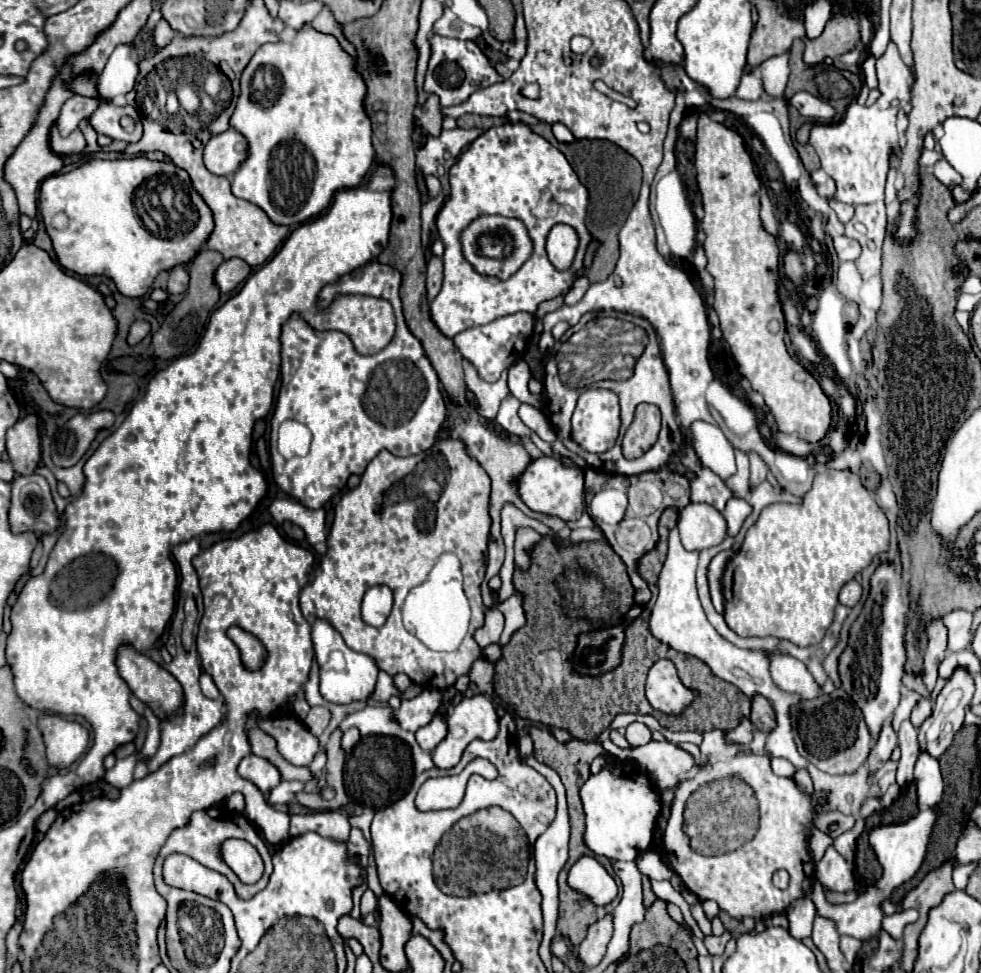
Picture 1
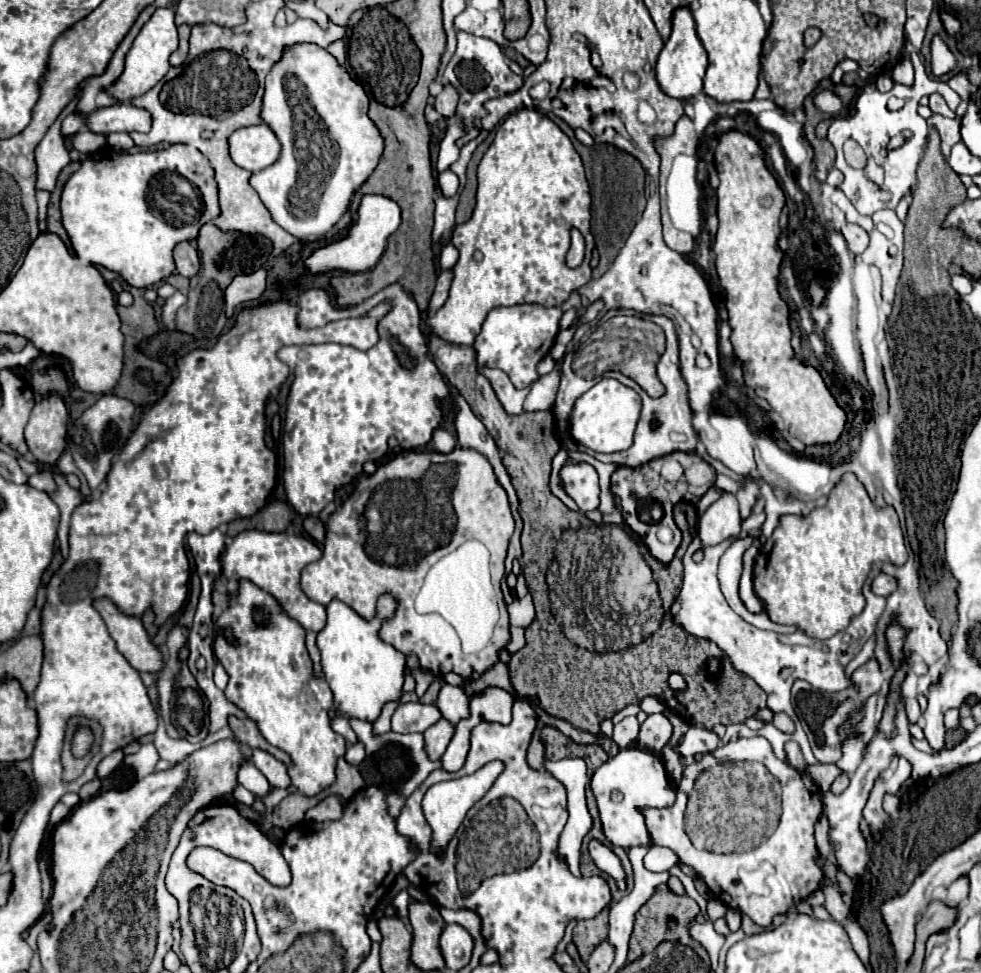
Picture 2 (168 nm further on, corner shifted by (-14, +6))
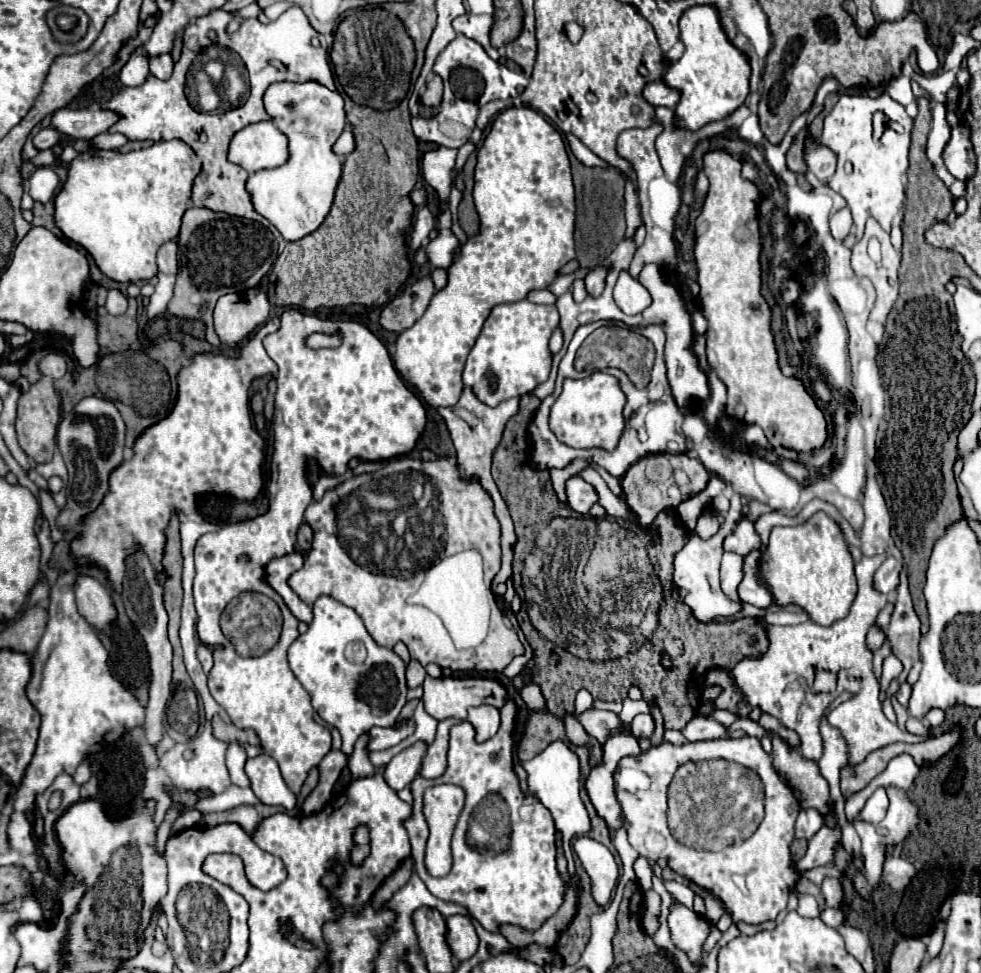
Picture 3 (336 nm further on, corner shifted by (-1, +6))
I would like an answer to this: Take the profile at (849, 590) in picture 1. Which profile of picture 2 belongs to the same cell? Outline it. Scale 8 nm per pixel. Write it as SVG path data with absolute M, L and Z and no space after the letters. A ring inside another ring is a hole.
M878 574L874 580L872 580L872 586L870 590L878 596L888 596L896 590L896 580L892 576L886 576L886 574Z

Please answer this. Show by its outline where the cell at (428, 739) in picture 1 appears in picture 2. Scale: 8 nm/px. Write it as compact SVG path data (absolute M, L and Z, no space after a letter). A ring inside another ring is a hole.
M440 718L436 724L432 724L432 726L424 732L426 750L428 750L428 754L430 754L432 760L442 758L442 754L446 752L448 742L450 742L450 738L452 738L452 734L454 734L454 726L452 726L448 720L444 720L444 718Z

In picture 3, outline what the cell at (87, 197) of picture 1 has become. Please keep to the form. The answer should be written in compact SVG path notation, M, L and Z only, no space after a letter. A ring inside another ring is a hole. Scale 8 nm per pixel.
M161 140L161 142L155 142L153 146L149 148L141 148L141 150L133 150L133 152L119 152L119 150L99 150L99 148L89 148L87 152L81 152L71 164L69 164L69 176L67 176L67 182L63 184L61 192L57 194L55 198L55 222L57 226L61 228L61 232L65 234L67 240L75 242L77 246L85 248L93 260L97 262L99 270L103 274L107 274L109 278L117 280L117 282L143 282L143 280L151 280L155 274L157 274L157 264L155 264L155 254L157 254L157 248L169 240L175 240L177 234L179 234L179 226L181 226L181 216L183 212L191 206L191 188L193 188L193 180L195 176L199 174L201 170L201 162L199 158L195 156L193 148L189 144L185 144L183 140Z

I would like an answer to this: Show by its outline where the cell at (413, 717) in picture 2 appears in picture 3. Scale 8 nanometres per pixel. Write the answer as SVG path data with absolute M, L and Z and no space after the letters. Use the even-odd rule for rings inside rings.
M405 722L401 728L371 728L369 730L369 740L367 740L367 752L375 750L387 750L407 736L413 734L413 722Z

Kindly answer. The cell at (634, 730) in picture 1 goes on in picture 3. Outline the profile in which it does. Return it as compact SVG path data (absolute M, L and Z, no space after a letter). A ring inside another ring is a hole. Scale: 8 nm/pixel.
M639 714L631 722L631 734L635 738L649 738L653 734L653 718L651 714Z

